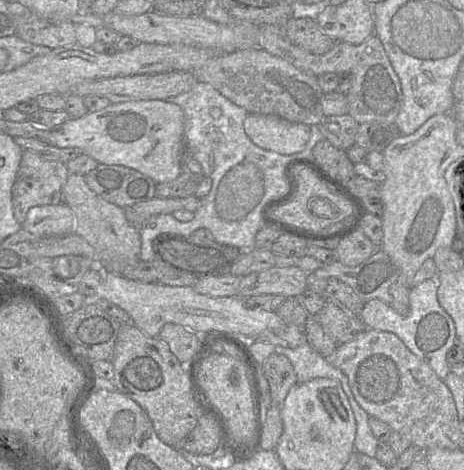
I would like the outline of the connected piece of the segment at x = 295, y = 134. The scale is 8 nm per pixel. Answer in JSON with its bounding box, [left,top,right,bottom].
[244,113,311,155]

